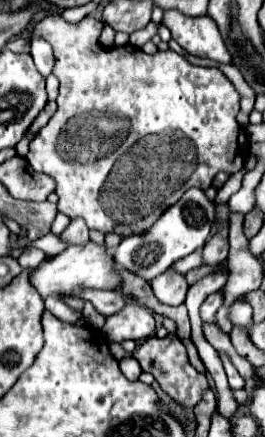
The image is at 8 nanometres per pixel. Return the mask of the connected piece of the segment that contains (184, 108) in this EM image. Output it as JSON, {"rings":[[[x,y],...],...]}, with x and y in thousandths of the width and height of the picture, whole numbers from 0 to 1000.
{"rings":[[[174,37],[158,41],[136,59],[121,82],[158,82],[174,96],[189,96],[189,105],[204,110],[204,174],[226,183],[226,220],[219,220],[219,252],[211,261],[181,275],[181,284],[166,293],[151,293],[136,302],[136,311],[113,325],[113,348],[98,357],[98,366],[113,371],[113,380],[136,394],[166,394],[181,403],[196,403],[211,412],[211,444],[219,444],[219,481],[264,499],[294,499],[309,494],[332,513],[332,522],[362,522],[392,535],[408,531],[438,531],[453,540],[491,540],[491,535],[536,535],[551,531],[649,467],[664,467],[687,444],[709,430],[792,430],[808,403],[845,389],[845,394],[891,394],[921,380],[928,357],[936,357],[936,325],[921,316],[921,297],[913,288],[891,279],[891,261],[906,252],[906,215],[891,211],[883,192],[823,160],[823,156],[770,156],[770,151],[732,151],[717,146],[694,128],[664,124],[657,114],[626,114],[626,119],[589,119],[581,128],[536,119],[513,105],[453,105],[453,110],[377,110],[370,105],[370,78],[340,78],[340,71],[381,71],[392,53],[355,41],[355,37],[325,37],[309,50],[294,55],[257,55],[234,37]]]}

